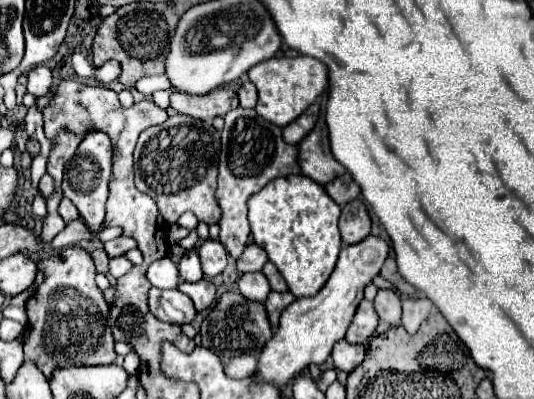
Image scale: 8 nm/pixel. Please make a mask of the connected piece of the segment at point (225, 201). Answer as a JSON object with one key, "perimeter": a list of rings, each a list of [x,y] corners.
{"perimeter":[[[233,109],[225,115],[225,127],[221,131],[221,155],[219,155],[219,177],[217,177],[217,203],[221,207],[221,219],[219,219],[219,241],[225,245],[227,253],[233,259],[239,259],[247,241],[249,241],[249,223],[247,223],[247,199],[261,191],[271,179],[285,177],[291,173],[299,173],[297,165],[297,147],[287,145],[281,137],[281,129],[263,117],[259,117],[253,109]]]}

